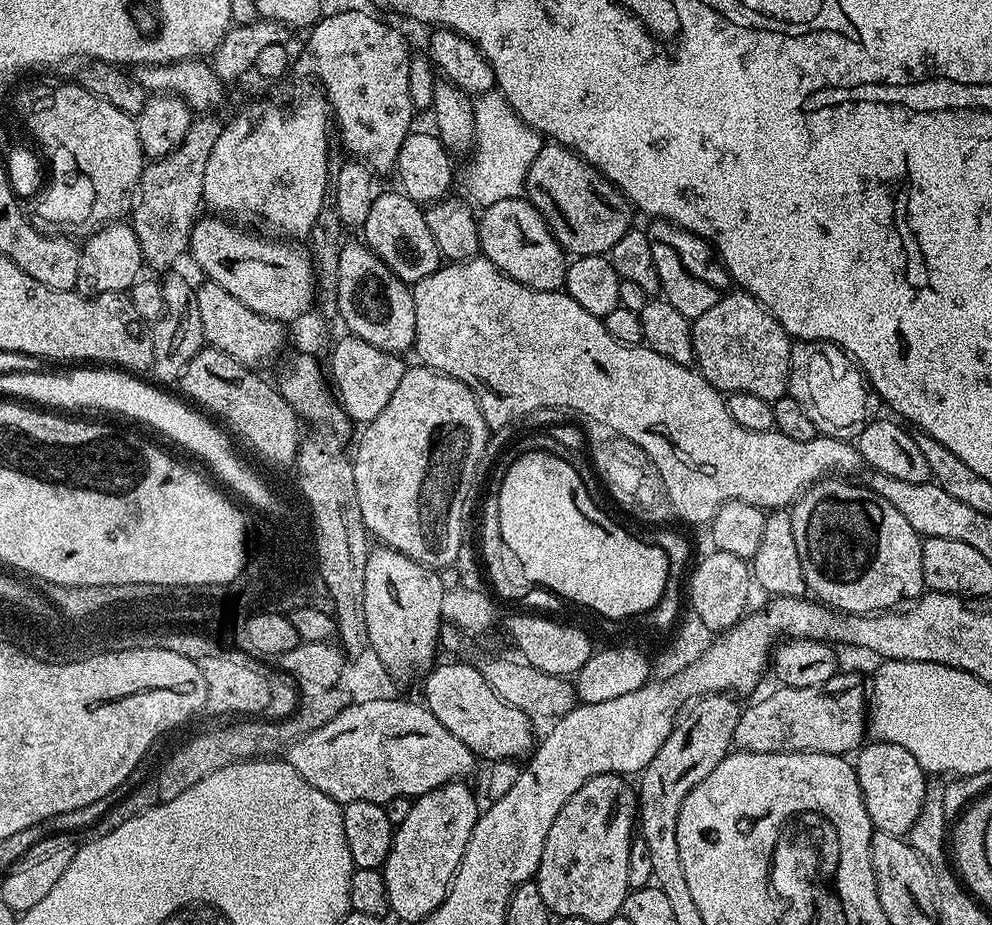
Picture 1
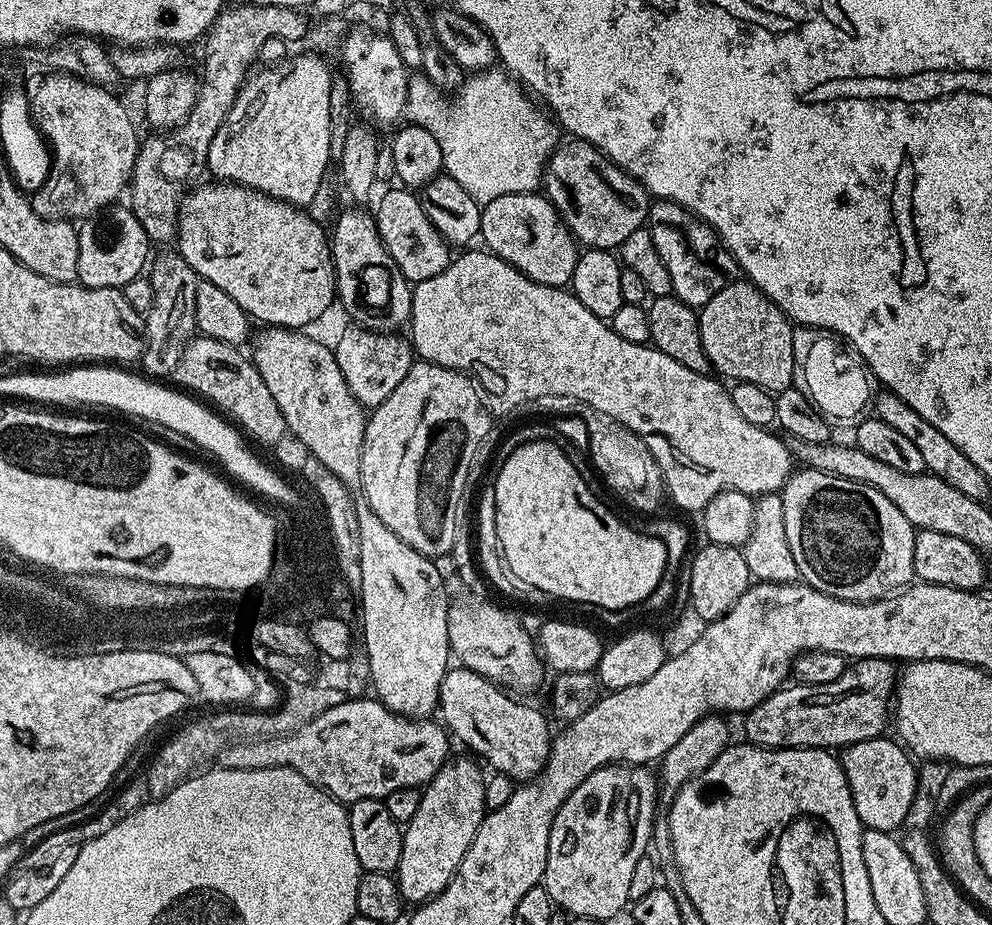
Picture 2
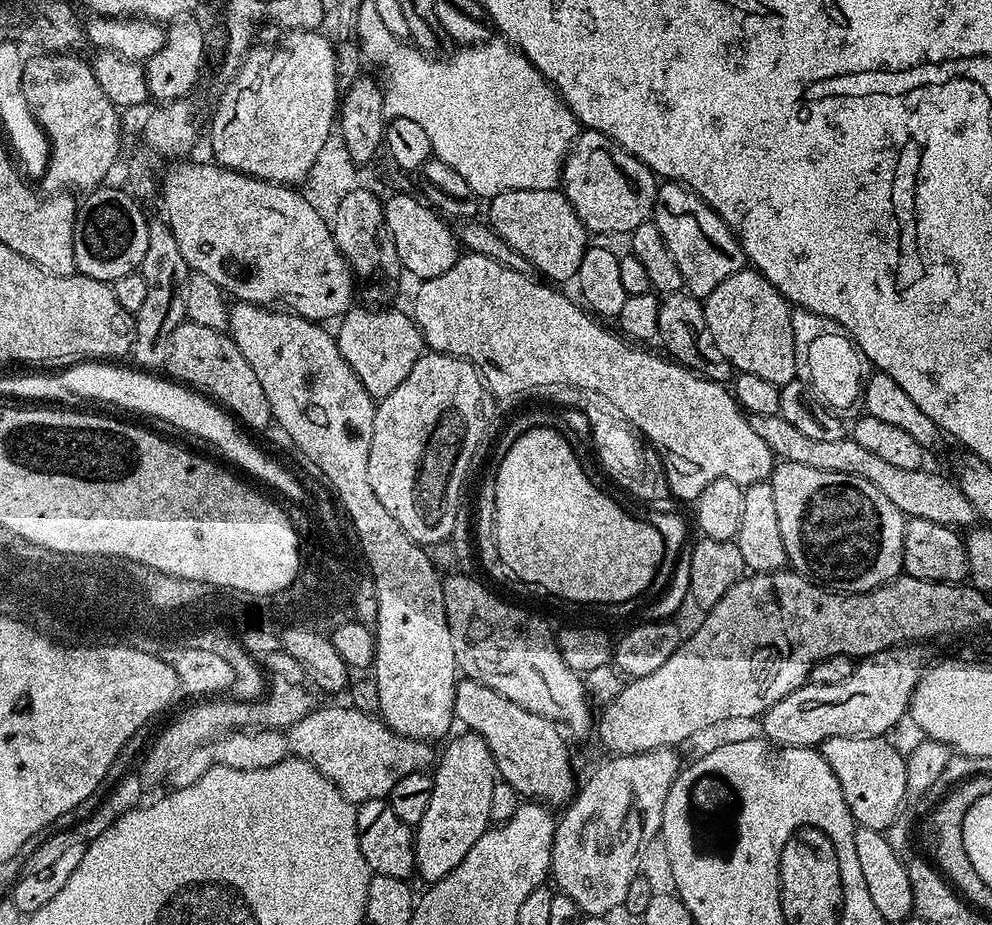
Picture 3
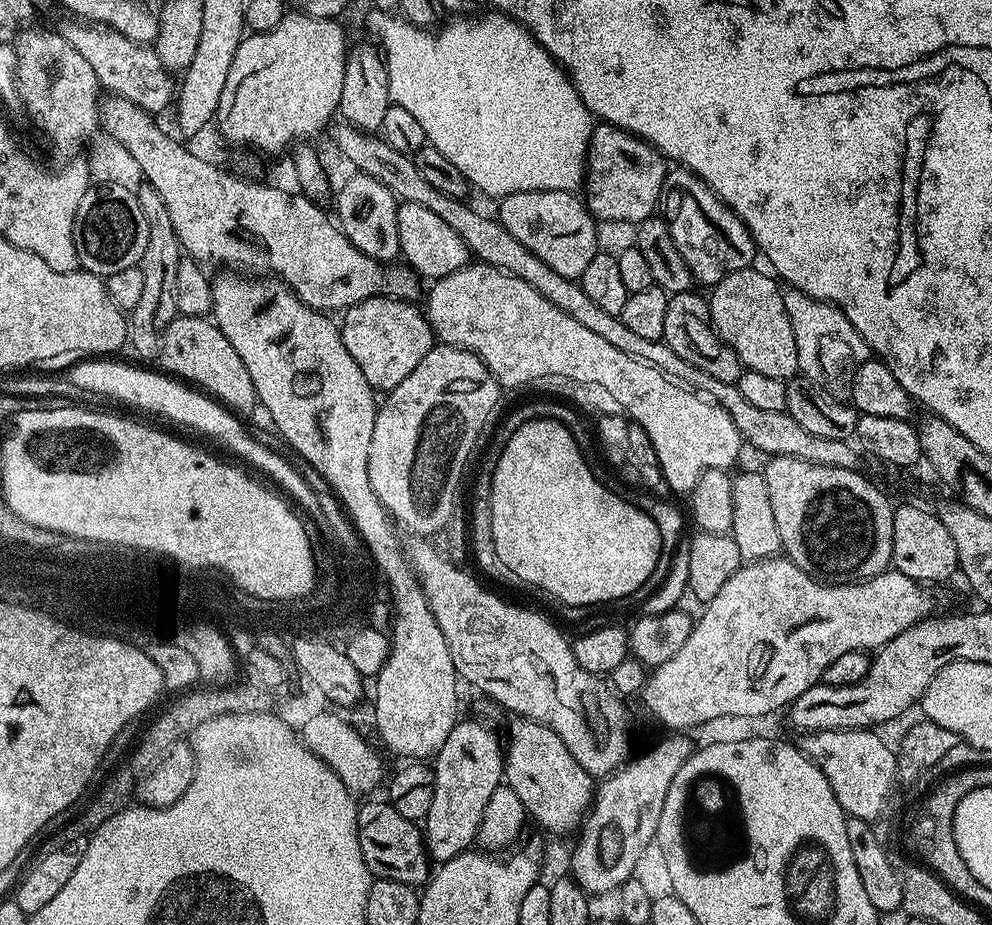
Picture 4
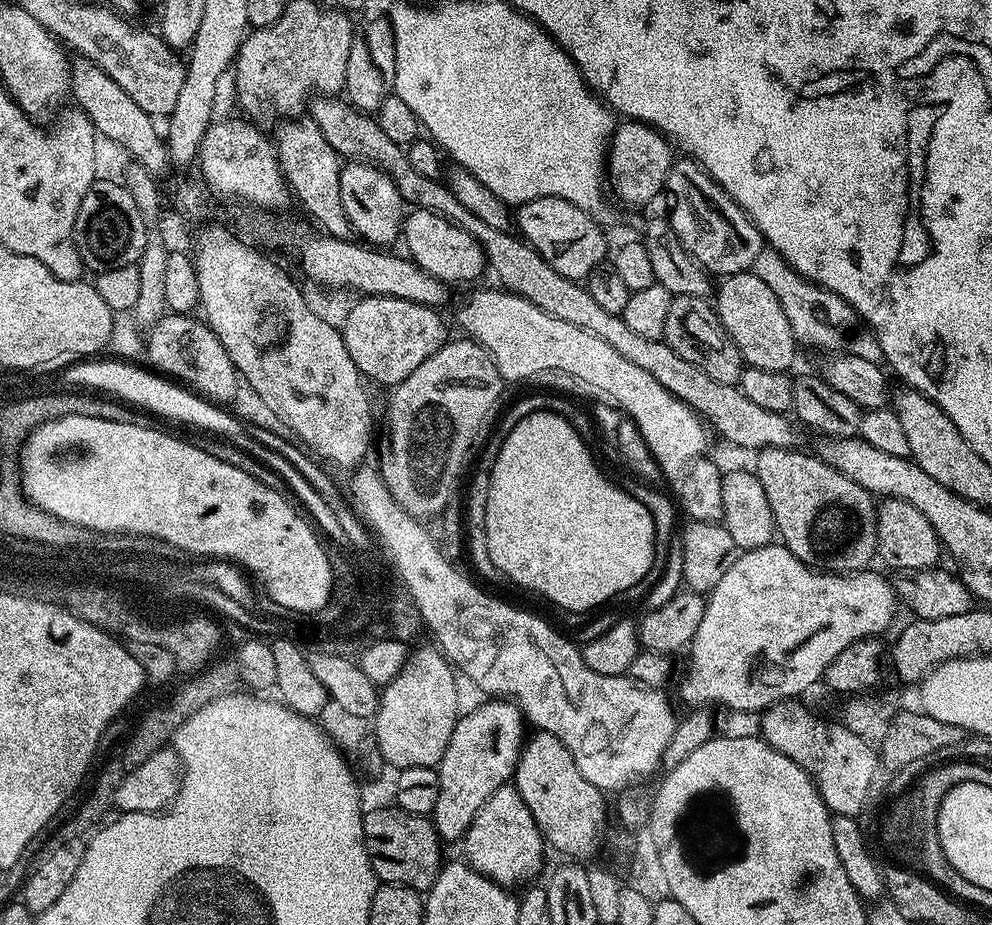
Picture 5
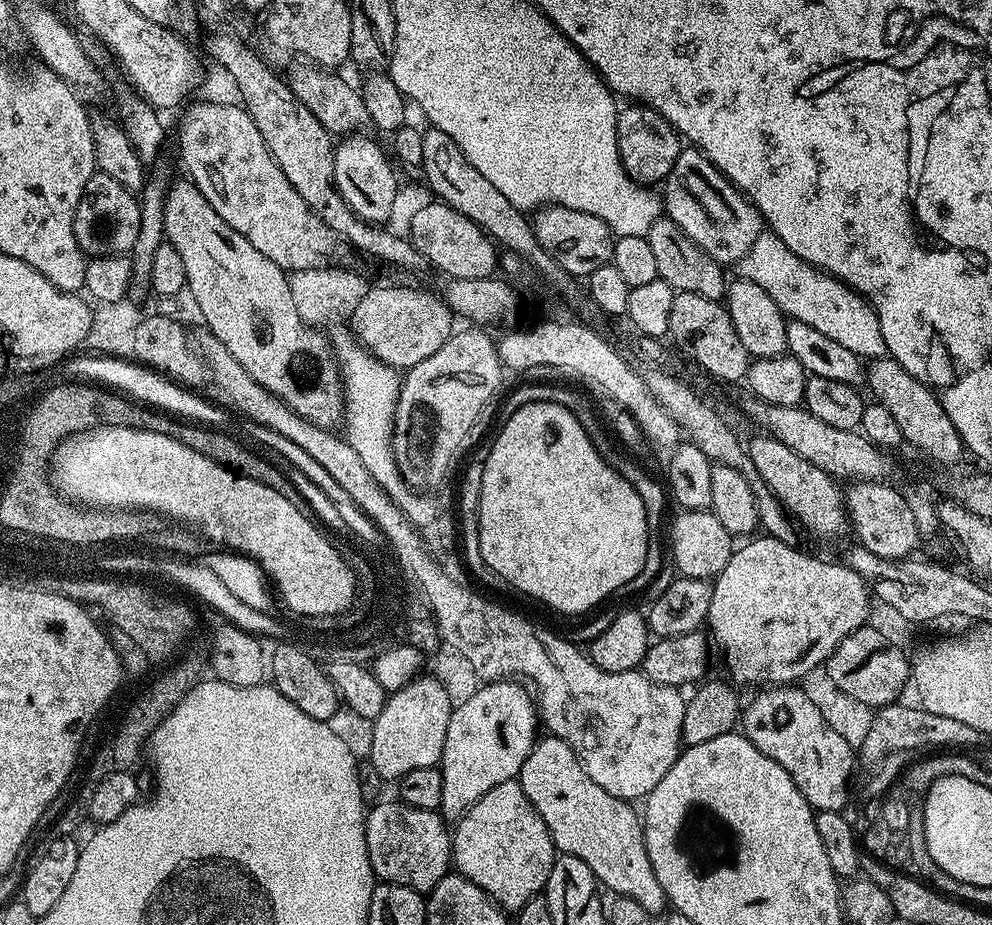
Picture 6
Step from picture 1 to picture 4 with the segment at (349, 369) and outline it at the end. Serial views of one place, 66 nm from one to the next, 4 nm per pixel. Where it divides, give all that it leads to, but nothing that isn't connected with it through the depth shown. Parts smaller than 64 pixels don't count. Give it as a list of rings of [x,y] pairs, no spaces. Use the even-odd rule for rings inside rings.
[[[371,296],[347,309],[342,316],[344,321],[339,321],[340,337],[342,342],[346,342],[346,350],[350,350],[350,358],[358,362],[366,382],[370,382],[370,386],[377,393],[391,392],[392,388],[398,386],[398,382],[402,382],[402,378],[406,378],[406,374],[410,374],[410,370],[414,370],[414,366],[418,366],[418,362],[422,362],[422,358],[426,358],[428,351],[434,347],[434,333],[428,325],[427,315],[421,309],[419,312],[416,307],[415,303],[397,300],[394,296]]]

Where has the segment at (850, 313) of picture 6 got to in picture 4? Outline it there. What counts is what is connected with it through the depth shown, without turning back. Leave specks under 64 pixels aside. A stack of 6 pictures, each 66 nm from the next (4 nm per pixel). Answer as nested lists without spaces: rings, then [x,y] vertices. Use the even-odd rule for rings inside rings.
[[[789,287],[783,289],[783,296],[786,314],[789,315],[794,338],[797,340],[796,358],[799,371],[813,378],[819,377],[821,360],[822,363],[828,364],[824,368],[825,374],[834,375],[836,368],[844,364],[844,348],[861,343],[859,332],[854,330],[844,311],[829,304],[827,300],[810,298],[802,290]]]

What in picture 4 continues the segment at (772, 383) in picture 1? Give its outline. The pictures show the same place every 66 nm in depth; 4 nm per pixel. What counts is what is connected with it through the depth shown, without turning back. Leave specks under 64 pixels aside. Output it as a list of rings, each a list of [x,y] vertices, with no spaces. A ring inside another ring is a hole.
[[[753,266],[722,278],[707,297],[708,313],[713,330],[735,350],[747,371],[787,381],[798,372],[797,340],[786,314],[783,289],[773,275],[764,272]]]

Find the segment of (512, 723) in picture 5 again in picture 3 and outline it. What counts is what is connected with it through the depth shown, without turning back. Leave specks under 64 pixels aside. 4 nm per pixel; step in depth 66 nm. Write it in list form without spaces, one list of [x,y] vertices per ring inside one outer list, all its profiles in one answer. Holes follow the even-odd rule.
[[[461,731],[461,736],[453,735],[447,741],[444,753],[439,753],[434,764],[432,776],[432,793],[430,794],[430,806],[426,806],[426,814],[422,814],[422,822],[415,825],[416,838],[416,872],[424,882],[435,882],[446,878],[466,854],[470,854],[470,846],[482,838],[482,834],[488,831],[493,823],[490,818],[490,798],[494,795],[494,786],[498,782],[496,763],[492,752],[486,746],[486,742],[477,732]]]

